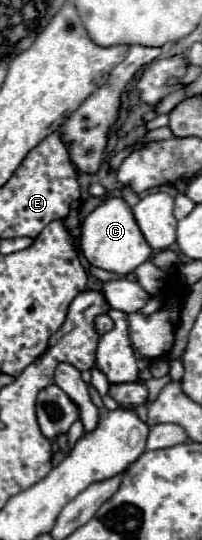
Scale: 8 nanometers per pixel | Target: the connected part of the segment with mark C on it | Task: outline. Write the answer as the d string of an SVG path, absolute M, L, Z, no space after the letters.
M107 197L95 211L85 217L81 227L81 251L91 265L119 275L131 273L153 255L153 249L147 245L131 207L119 197Z

